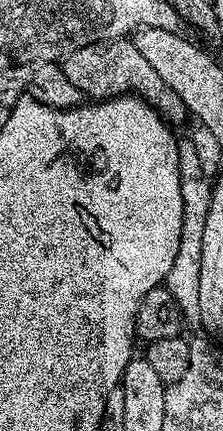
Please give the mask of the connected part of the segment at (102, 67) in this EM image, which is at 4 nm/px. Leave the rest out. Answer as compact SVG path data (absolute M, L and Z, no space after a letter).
M128 38L103 40L90 46L82 46L64 57L62 67L66 78L74 82L81 97L93 101L111 100L114 96L138 96L145 104L156 109L169 125L177 126L186 120L186 111L182 98L162 82L162 78L150 67L150 62L142 58L138 46Z

